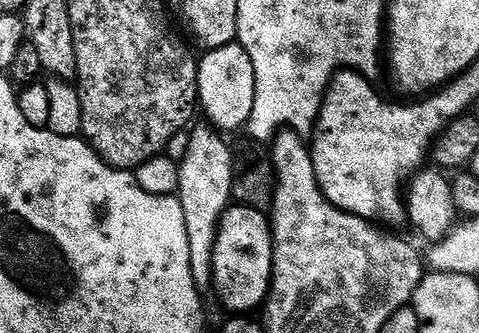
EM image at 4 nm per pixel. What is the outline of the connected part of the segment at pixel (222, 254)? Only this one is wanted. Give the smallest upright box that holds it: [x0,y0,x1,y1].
[213,206,275,314]

